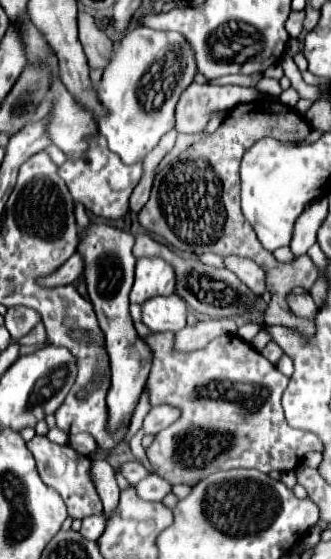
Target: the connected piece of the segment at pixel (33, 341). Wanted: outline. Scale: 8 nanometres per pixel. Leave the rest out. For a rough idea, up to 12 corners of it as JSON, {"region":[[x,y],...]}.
{"region":[[43,323],[27,333],[17,343],[21,345],[41,345],[47,341]]}

